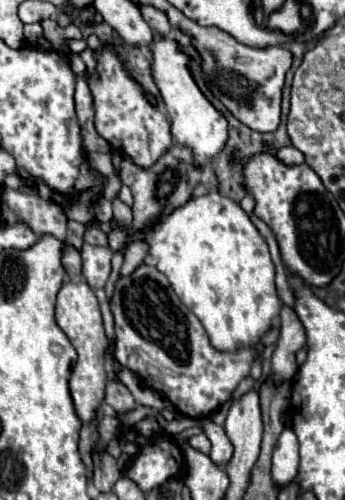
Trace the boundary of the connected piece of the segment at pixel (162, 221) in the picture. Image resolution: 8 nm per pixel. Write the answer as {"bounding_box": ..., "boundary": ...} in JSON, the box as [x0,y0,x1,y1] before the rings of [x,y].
{"bounding_box":[107,191,281,351],"boundary":[[[219,191],[207,193],[203,197],[193,197],[185,205],[175,207],[171,213],[161,213],[153,223],[143,229],[125,231],[117,221],[111,221],[113,229],[107,233],[109,247],[113,253],[123,251],[133,241],[145,241],[149,253],[145,263],[157,267],[171,283],[177,297],[197,315],[203,323],[211,343],[219,351],[235,351],[237,347],[249,347],[263,337],[273,319],[279,317],[281,301],[275,291],[275,267],[267,249],[265,239],[259,235],[257,227],[245,215],[245,211],[233,199],[221,195]]]}

